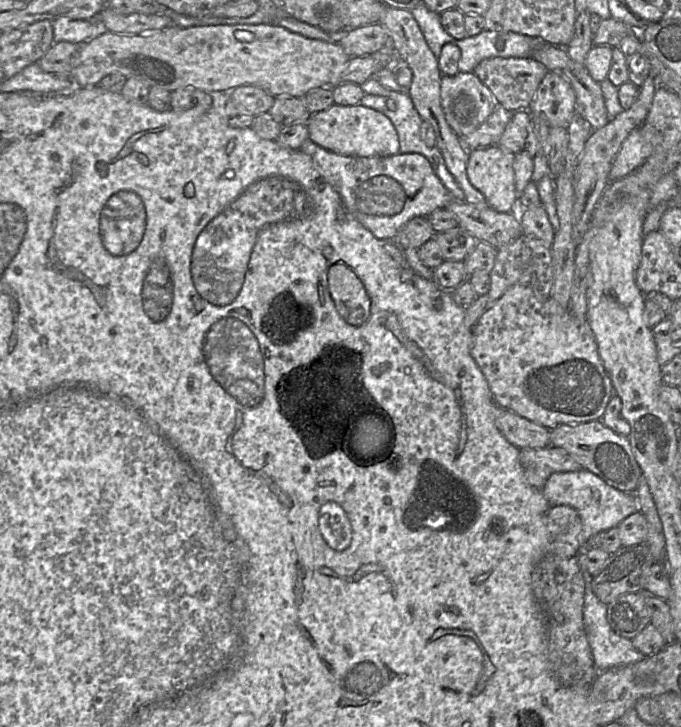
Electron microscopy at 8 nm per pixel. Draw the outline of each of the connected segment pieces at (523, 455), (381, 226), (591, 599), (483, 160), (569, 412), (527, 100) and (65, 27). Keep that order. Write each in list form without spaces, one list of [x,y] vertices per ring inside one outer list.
[[[520,448],[519,460],[528,484],[542,491],[550,475],[556,472],[574,472],[581,464],[562,448]]]
[[[310,139],[299,150],[312,158],[326,181],[340,194],[349,213],[378,239],[395,238],[399,230],[412,218],[427,217],[434,210],[446,208],[455,200],[435,174],[430,162],[419,153],[374,157],[342,155],[322,148]]]
[[[582,570],[585,583],[583,623],[598,671],[633,664],[646,656],[632,644],[632,640],[617,634],[607,619],[607,605],[592,590],[593,576]]]
[[[498,145],[469,150],[467,175],[471,184],[497,212],[517,209],[515,154]]]
[[[510,287],[477,321],[473,330],[471,355],[485,377],[494,402],[549,430],[560,425],[602,420],[614,388],[598,352],[587,319],[579,319],[552,297],[539,300],[532,289]]]
[[[532,57],[488,58],[482,60],[473,70],[473,73],[490,89],[497,103],[511,112],[529,109],[541,81],[548,72],[544,64]]]
[[[62,16],[51,22],[54,42],[82,44],[108,31],[98,17],[80,20]]]

